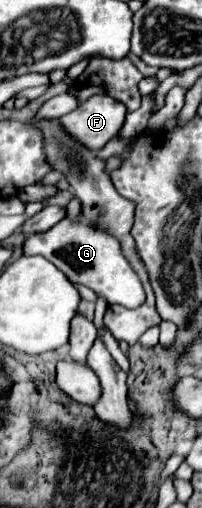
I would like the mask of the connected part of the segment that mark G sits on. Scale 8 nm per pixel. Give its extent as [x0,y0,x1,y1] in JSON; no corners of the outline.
[23,218,145,308]

